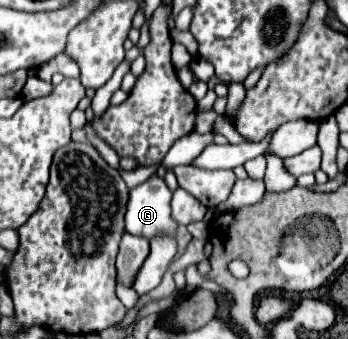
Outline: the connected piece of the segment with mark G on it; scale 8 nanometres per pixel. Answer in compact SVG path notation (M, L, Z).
M157 174L129 192L125 230L133 236L151 240L153 236L177 234L177 222L171 216L171 190Z

